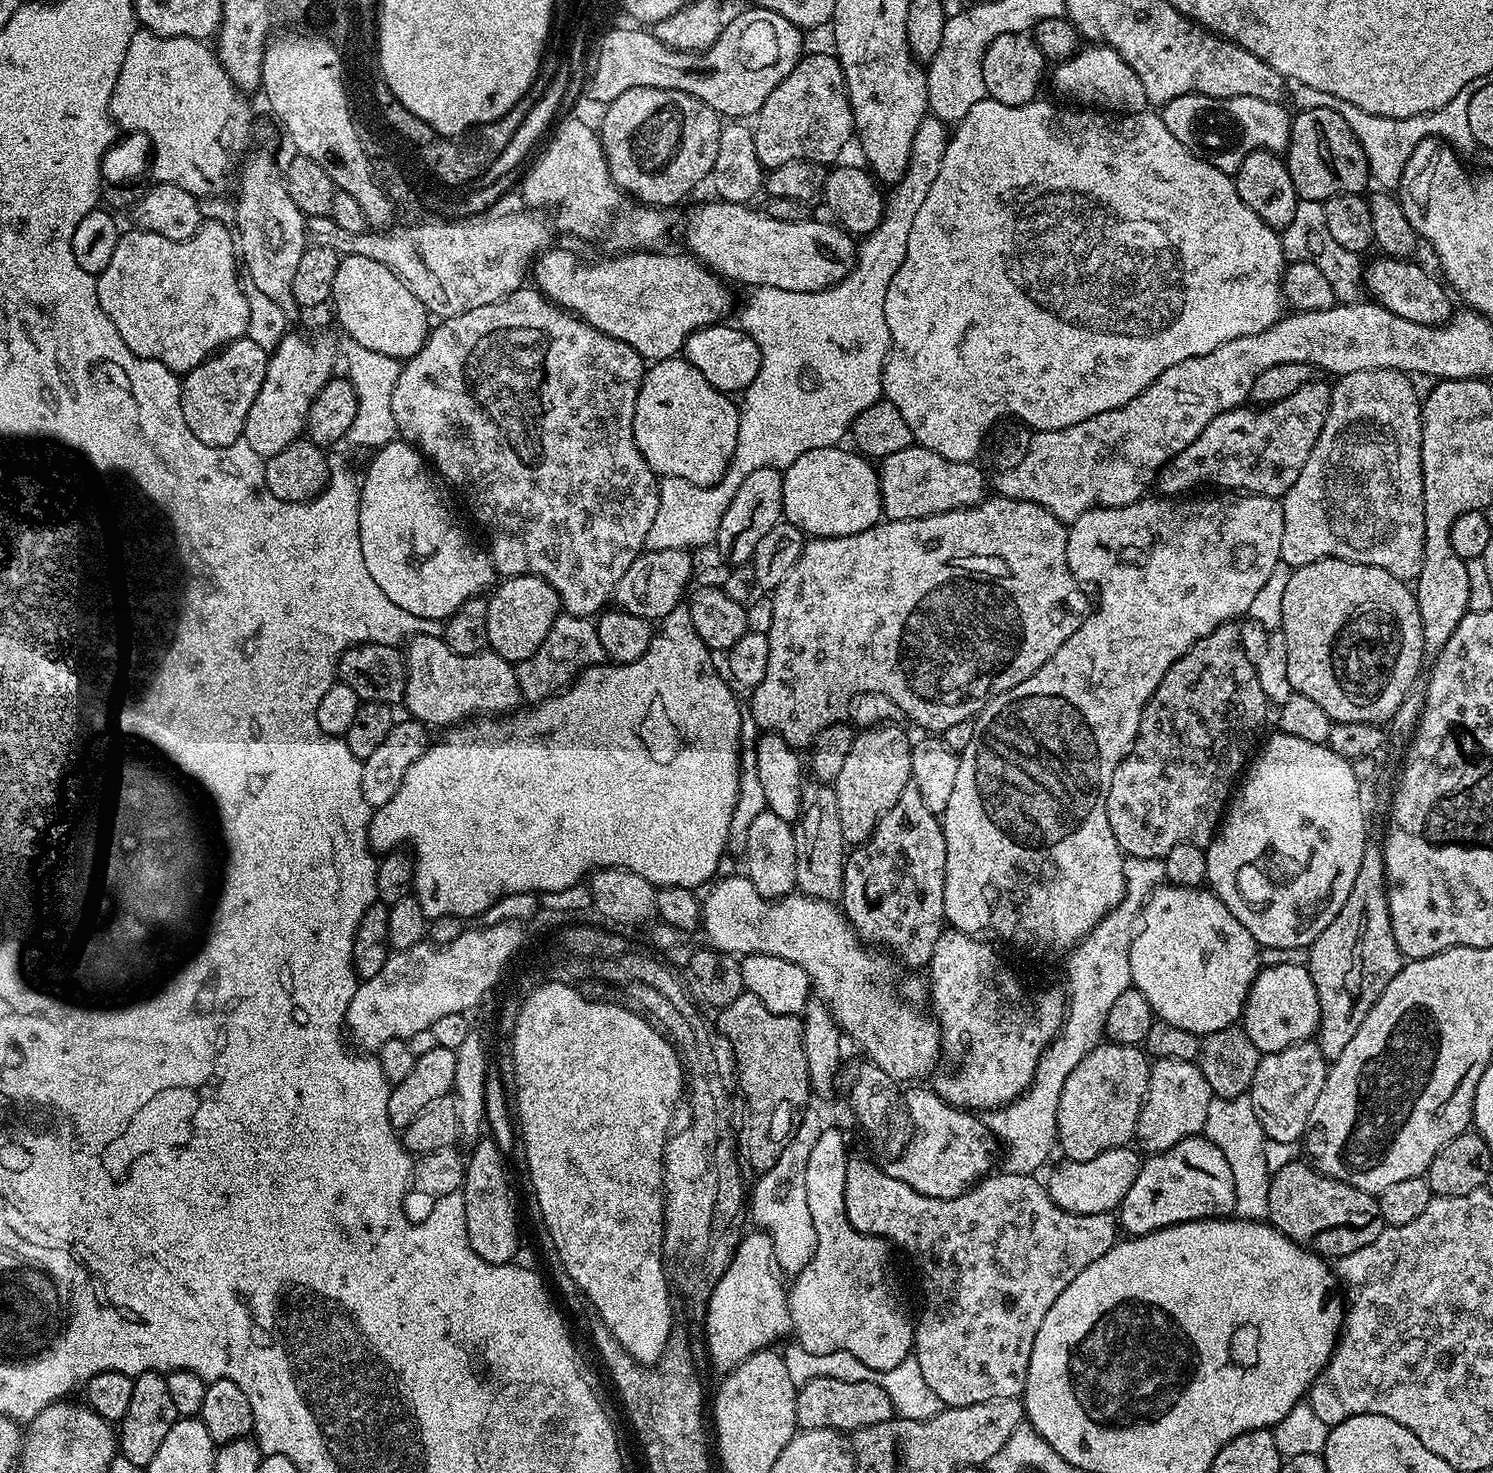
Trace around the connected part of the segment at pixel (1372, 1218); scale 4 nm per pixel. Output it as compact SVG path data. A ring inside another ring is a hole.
M1300 1158L1272 1173L1268 1220L1295 1244L1325 1258L1349 1256L1362 1246L1370 1246L1386 1226L1373 1193L1330 1178Z

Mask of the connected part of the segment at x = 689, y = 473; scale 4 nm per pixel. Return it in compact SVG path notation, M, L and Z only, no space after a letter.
M683 358L657 360L645 371L644 381L638 390L638 402L634 406L634 438L636 439L638 450L642 454L642 458L646 458L646 462L651 466L652 471L656 473L657 477L673 476L674 478L686 478L686 482L701 486L717 484L717 482L723 478L725 472L728 471L729 464L732 463L732 455L736 449L736 443L738 442L739 421L740 409L737 401L733 399L729 393L720 392L714 386L710 386L710 382L706 382L706 378L702 378L702 374L698 374L698 370L690 361Z

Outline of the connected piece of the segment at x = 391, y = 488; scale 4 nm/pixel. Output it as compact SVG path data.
M397 438L375 449L373 456L376 457L368 473L362 476L360 489L360 537L366 570L370 570L370 578L378 582L382 594L386 594L394 606L423 620L443 622L466 601L479 597L483 593L480 591L493 583L494 572L489 557L483 551L476 552L475 546L464 540L463 530L456 528L451 510L444 505L432 481L429 461L416 448Z

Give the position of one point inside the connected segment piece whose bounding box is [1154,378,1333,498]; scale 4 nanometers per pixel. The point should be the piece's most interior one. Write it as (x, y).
(1262, 449)

